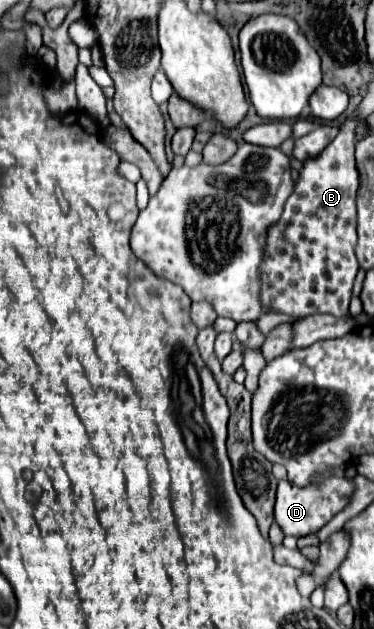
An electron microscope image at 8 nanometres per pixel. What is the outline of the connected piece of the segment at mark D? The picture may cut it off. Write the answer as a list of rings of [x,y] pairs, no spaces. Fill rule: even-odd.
[[[280,480],[276,488],[276,504],[274,504],[274,522],[280,526],[284,534],[290,536],[308,536],[316,534],[324,524],[328,524],[350,500],[354,494],[354,480],[328,480],[328,484],[320,484],[320,488],[300,488],[290,484],[288,480]]]

